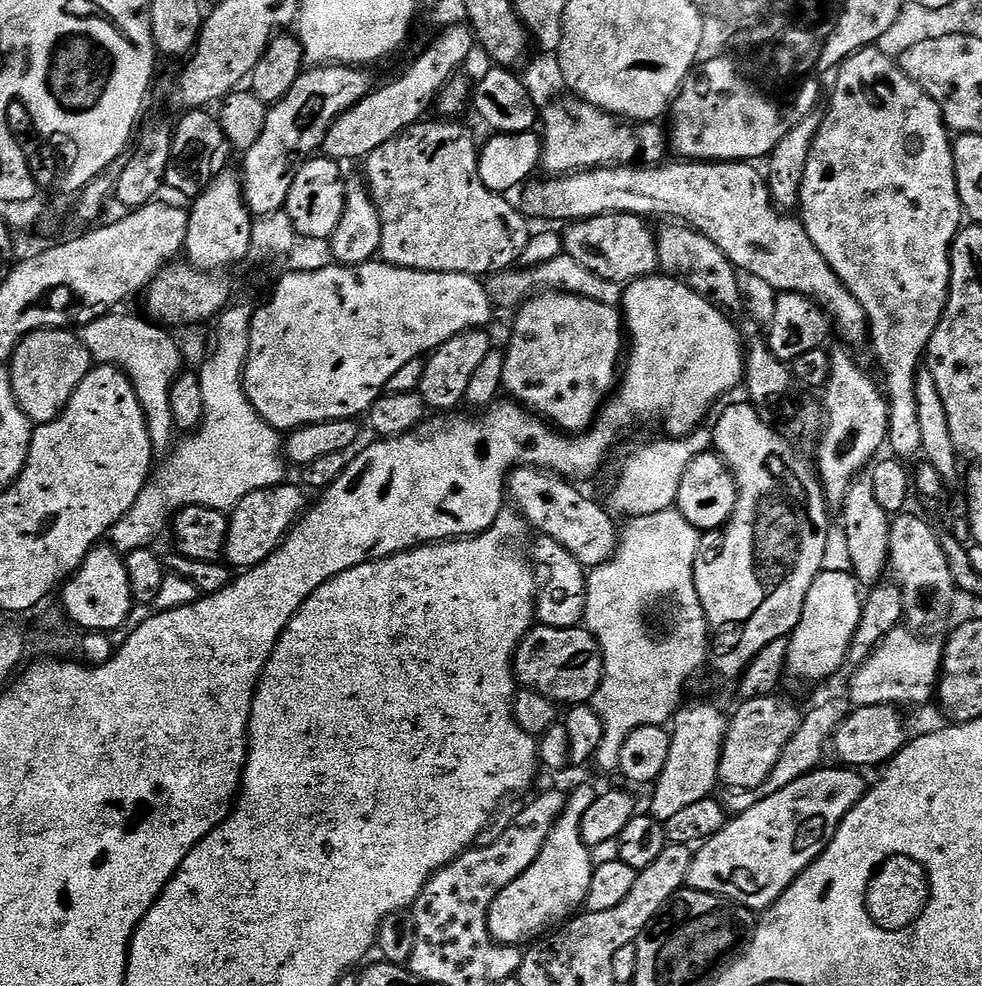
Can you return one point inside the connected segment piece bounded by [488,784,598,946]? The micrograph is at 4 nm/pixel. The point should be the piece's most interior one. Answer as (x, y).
(555, 889)

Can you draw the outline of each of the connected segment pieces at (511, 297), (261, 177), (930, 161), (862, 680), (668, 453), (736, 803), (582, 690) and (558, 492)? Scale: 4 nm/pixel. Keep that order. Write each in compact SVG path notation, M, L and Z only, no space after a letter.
M562 254L550 262L535 266L526 266L522 269L511 268L507 272L493 273L485 281L485 288L495 307L512 308L519 307L531 295L547 291L563 291L574 293L576 296L590 298L602 302L603 305L618 306L623 301L623 285L610 282L609 279L598 278L591 274L584 266L579 266L574 258Z
M343 64L309 67L290 86L290 94L269 107L262 138L242 156L244 202L253 217L274 214L287 205L300 165L323 149L326 134L337 116L373 91L374 83L364 72L367 71Z
M879 47L863 48L861 52L855 52L849 60L845 60L835 73L836 85L832 88L832 97L828 100L826 115L818 134L812 143L810 158L806 162L806 178L802 178L802 194L800 195L800 206L798 209L799 219L804 225L806 234L810 234L810 242L818 246L818 254L830 262L834 274L862 302L862 310L868 315L868 326L870 329L870 348L876 351L876 360L884 371L882 384L886 389L888 397L888 438L887 447L896 448L899 444L912 444L913 452L922 453L922 430L918 427L918 398L914 394L916 385L916 373L922 367L925 359L928 343L938 326L938 322L944 313L944 307L948 305L948 283L952 273L952 243L956 240L956 233L962 227L962 205L958 194L958 182L956 181L956 167L952 150L953 141L948 141L950 129L944 123L942 110L938 110L938 102L922 90L901 70L899 63L892 60L884 52L879 52Z
M899 626L886 634L876 649L855 669L848 684L848 696L857 708L866 706L905 706L904 704L924 704L933 699L938 688L942 667L941 641L923 640L907 626Z
M701 426L691 436L663 439L657 444L638 449L625 462L624 469L612 488L610 508L613 513L621 512L624 518L631 518L669 511L678 498L678 486L682 486L682 474L686 474L686 466L690 466L694 458L713 447L714 432L711 427Z
M822 704L809 713L806 712L805 716L801 719L800 726L794 734L794 738L786 744L782 756L778 760L778 764L770 772L770 777L762 786L754 788L742 787L723 787L717 793L716 798L720 801L721 806L727 815L740 815L746 810L752 809L754 806L762 802L765 798L770 798L770 795L776 794L778 791L785 789L786 786L798 778L805 776L808 772L813 772L822 763L823 750L831 741L832 736L835 735L836 728L842 719L842 712L834 704Z
M534 626L522 638L512 658L512 671L521 689L529 688L560 706L584 706L604 677L600 647L587 627L546 628Z
M514 468L506 481L507 495L511 503L512 500L516 503L513 504L515 511L519 512L535 531L537 528L540 536L549 536L551 540L558 542L558 546L562 546L567 552L574 554L574 558L578 558L582 567L591 570L612 559L616 545L620 543L620 532L618 524L616 528L615 522L612 521L613 513L605 505L604 509L598 501L583 496L576 488L579 487L573 481L558 476L555 472L545 472L543 468Z

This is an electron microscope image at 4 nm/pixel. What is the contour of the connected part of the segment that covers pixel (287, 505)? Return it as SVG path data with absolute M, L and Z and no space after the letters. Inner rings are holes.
M285 482L266 490L254 490L254 494L246 494L246 498L242 498L242 502L231 509L223 559L233 569L247 570L268 560L270 554L274 554L277 546L283 544L284 537L303 517L306 511L306 492L303 487L293 484Z

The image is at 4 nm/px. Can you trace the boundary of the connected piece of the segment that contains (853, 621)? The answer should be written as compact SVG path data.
M821 571L816 577L810 594L802 610L802 618L793 630L788 642L788 667L800 680L820 682L834 675L847 661L851 648L854 630L858 630L859 618L863 612L861 585L851 571Z

